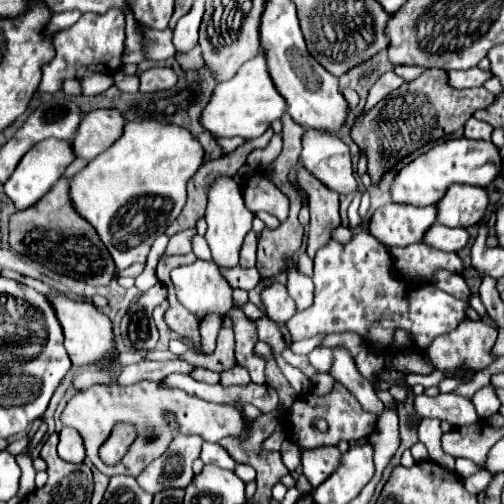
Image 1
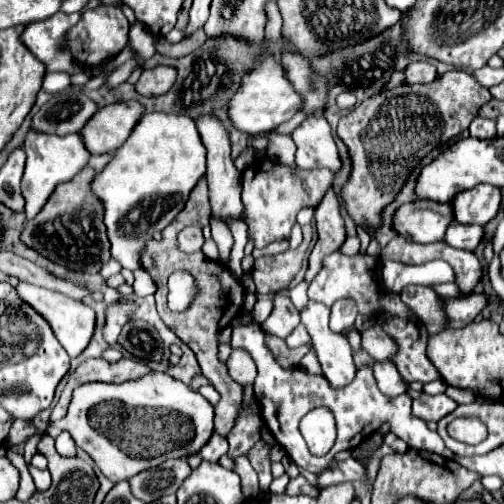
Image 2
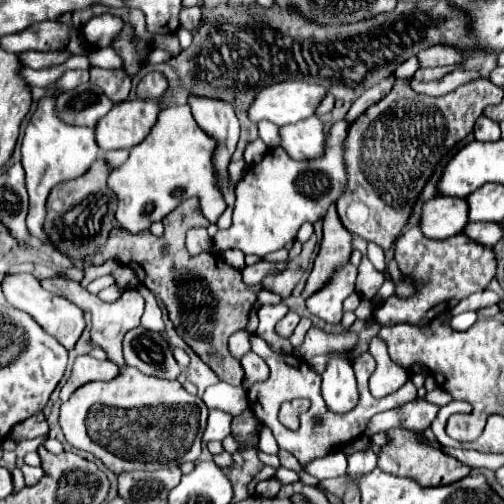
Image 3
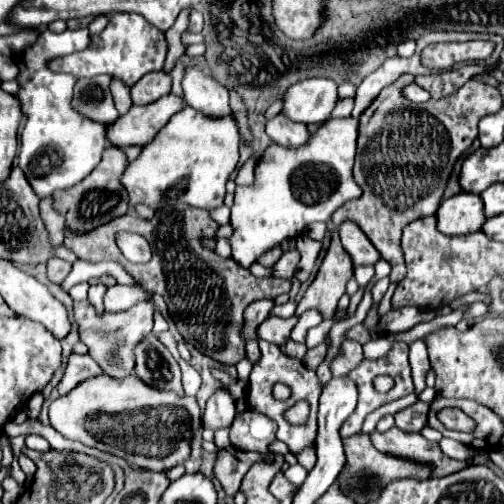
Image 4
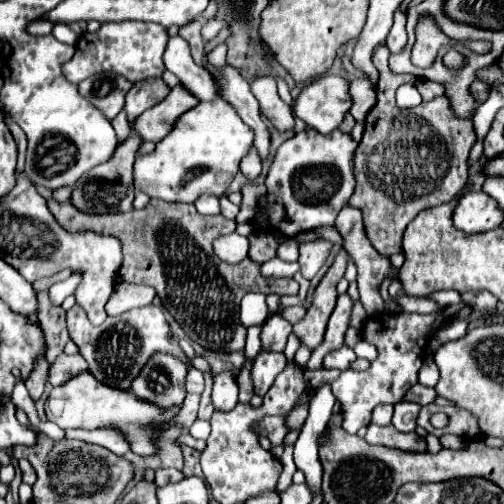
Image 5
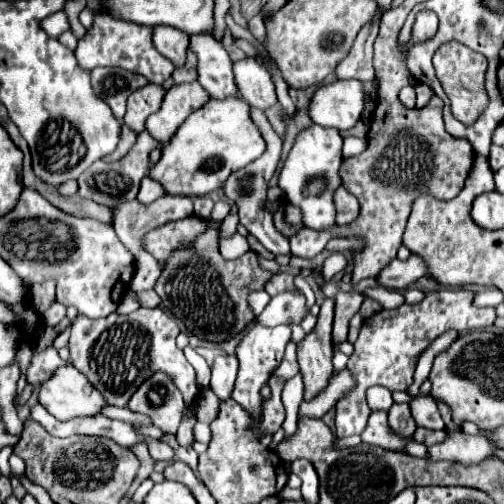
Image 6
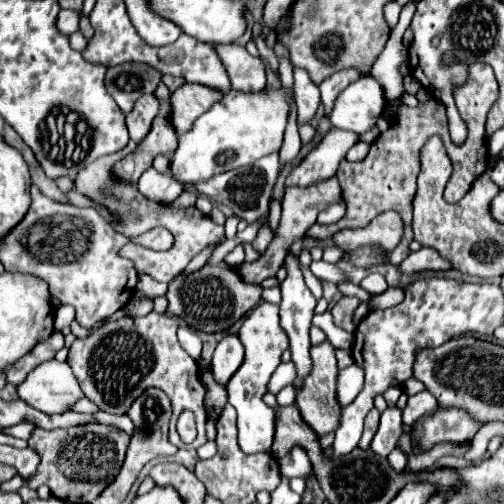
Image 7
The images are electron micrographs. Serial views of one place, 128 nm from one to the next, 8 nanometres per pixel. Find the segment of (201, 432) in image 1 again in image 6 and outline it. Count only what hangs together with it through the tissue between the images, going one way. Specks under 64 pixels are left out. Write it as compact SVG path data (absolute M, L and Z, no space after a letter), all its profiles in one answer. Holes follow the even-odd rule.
M72 364L56 368L52 378L38 388L38 404L58 420L94 416L106 406L102 394Z

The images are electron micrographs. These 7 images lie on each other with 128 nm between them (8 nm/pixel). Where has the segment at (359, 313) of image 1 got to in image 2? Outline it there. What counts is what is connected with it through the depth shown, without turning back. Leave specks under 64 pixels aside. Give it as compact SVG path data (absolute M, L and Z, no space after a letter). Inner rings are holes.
M334 252L324 258L322 270L316 274L308 288L308 298L322 302L324 306L332 307L340 298L352 298L358 302L358 312L366 316L378 316L380 314L380 284L376 280L376 264L378 260L370 254L356 254L356 256L344 256L342 252ZM476 292L466 298L438 298L438 300L446 310L452 328L464 328L474 320L476 314L480 314L488 306L488 296Z

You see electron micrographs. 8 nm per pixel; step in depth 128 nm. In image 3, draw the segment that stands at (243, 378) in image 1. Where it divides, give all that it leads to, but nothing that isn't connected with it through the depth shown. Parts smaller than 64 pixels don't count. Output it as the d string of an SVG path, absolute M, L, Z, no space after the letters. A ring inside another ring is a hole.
M244 330L244 332L234 332L232 336L230 336L230 352L234 354L234 358L242 358L246 352L250 352L250 338L252 338L254 334L252 332L248 332L248 330Z

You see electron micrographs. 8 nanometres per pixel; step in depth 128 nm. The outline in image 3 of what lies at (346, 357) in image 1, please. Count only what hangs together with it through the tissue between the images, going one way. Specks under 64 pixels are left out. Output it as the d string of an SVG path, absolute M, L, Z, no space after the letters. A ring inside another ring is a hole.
M334 356L322 374L322 398L326 408L336 414L350 412L358 400L356 378L350 360Z

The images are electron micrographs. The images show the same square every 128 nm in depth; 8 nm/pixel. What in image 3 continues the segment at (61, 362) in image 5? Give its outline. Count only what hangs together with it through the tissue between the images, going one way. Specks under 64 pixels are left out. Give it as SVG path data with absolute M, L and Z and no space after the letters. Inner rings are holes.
M78 356L74 366L72 366L72 374L70 374L68 382L60 390L60 400L66 402L70 398L70 394L86 382L112 380L114 376L118 376L118 366L116 364L112 364L108 360L96 360L92 356Z

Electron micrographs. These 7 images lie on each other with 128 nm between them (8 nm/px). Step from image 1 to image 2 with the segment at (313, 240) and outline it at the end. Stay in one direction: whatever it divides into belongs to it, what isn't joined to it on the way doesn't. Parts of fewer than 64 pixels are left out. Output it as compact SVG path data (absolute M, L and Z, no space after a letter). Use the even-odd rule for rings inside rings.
M328 190L328 194L322 198L320 206L314 212L314 218L316 218L316 228L318 228L318 242L308 260L308 270L304 276L306 282L312 282L316 272L320 272L320 264L324 256L328 256L328 252L340 250L340 246L346 240L344 218L340 216L340 202L334 190Z

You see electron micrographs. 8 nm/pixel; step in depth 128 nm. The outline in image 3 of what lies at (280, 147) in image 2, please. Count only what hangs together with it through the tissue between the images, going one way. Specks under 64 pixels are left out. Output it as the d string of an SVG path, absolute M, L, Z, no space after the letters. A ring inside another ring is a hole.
M264 120L260 126L258 126L258 130L260 130L260 138L262 140L270 140L270 148L274 148L274 146L278 146L278 128L268 120Z

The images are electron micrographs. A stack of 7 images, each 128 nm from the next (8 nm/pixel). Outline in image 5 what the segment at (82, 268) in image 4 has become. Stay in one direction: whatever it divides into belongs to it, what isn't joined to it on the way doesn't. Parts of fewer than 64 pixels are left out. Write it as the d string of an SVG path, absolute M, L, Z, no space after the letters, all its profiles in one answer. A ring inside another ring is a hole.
M72 274L68 280L52 284L52 286L50 286L50 290L48 290L50 304L52 304L52 306L60 306L60 304L64 302L64 298L66 298L66 296L70 296L70 294L74 292L74 288L78 286L78 282L80 282L78 274Z

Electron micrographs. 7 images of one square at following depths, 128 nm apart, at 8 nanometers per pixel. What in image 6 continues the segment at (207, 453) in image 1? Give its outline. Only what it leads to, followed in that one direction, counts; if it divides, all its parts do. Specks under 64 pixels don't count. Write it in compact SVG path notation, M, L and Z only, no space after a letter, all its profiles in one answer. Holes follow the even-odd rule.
M222 354L222 356L218 356L214 360L210 388L220 400L228 400L230 398L232 388L234 388L234 380L236 380L236 372L238 372L236 354Z

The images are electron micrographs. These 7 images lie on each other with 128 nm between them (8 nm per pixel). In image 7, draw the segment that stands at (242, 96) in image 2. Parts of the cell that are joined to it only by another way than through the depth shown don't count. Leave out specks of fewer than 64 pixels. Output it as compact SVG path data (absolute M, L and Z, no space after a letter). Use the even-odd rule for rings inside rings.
M372 76L352 82L336 100L330 122L340 130L364 134L376 126L376 120L386 112L384 88Z

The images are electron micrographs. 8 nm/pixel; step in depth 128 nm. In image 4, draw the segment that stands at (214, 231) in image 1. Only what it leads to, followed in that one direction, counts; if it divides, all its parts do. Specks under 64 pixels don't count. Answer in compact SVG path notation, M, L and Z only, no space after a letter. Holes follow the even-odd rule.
M196 66L184 68L182 88L186 104L196 108L198 112L214 118L232 114L228 106L228 90L220 86L216 80L212 80L208 74L204 74L200 68Z

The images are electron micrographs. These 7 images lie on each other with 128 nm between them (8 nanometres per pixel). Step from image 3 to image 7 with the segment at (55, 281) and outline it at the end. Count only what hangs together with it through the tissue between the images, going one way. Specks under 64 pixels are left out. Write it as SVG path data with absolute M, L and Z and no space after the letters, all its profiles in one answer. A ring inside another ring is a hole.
M150 312L144 318L122 318L118 322L106 324L102 326L96 334L92 334L90 338L78 338L72 346L70 346L70 366L74 370L74 376L78 378L78 384L84 392L84 396L94 402L100 410L108 412L108 414L126 414L128 408L132 406L132 402L148 388L160 388L166 392L166 396L172 400L172 418L170 418L170 432L168 432L168 440L182 448L182 450L196 450L198 446L202 446L206 442L206 406L204 406L204 394L206 388L200 382L200 368L196 364L196 360L192 356L188 356L182 346L178 344L176 338L176 330L178 330L178 320L172 314L156 314ZM182 410L192 410L196 414L196 424L198 424L198 438L192 444L184 444L176 432L176 420L178 414Z

